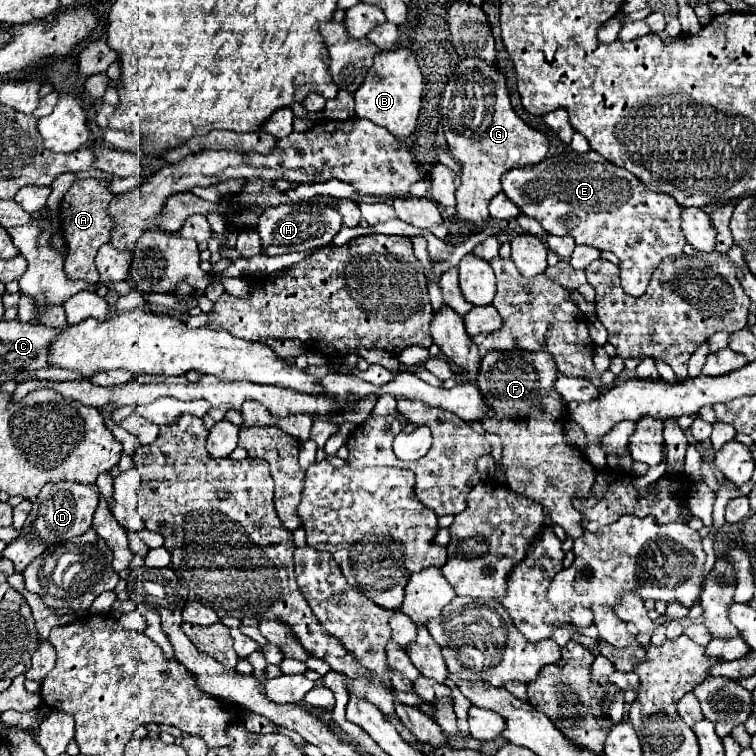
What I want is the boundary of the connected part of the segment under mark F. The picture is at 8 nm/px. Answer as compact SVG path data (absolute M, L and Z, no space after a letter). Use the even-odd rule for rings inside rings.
M492 352L480 362L476 384L484 394L492 412L484 418L482 426L486 432L496 434L502 440L502 472L508 486L516 494L524 494L538 502L552 518L554 524L566 530L566 536L576 540L584 534L580 522L580 510L572 506L574 498L588 498L592 494L592 482L596 478L596 468L584 458L582 452L570 448L564 436L564 402L554 390L554 380L558 376L556 364L546 352ZM518 410L526 414L526 424L500 424L512 422L512 414Z

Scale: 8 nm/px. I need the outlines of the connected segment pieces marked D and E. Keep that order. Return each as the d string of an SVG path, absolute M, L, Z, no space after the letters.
M60 482L60 484L48 484L42 494L34 500L34 508L28 514L28 520L24 528L20 530L20 538L14 544L8 544L2 552L4 558L12 560L16 566L16 572L22 572L36 556L40 556L48 546L66 542L74 536L84 534L92 526L94 512L100 502L100 492L96 484L78 484L78 482Z
M570 150L560 156L546 158L540 164L512 168L504 172L502 190L508 194L510 200L514 200L514 204L520 208L522 214L536 218L546 232L552 232L556 236L570 234L576 240L576 244L586 244L598 250L614 252L620 258L618 266L620 266L622 288L630 296L642 296L658 264L668 256L680 256L686 244L684 232L680 230L680 210L684 208L672 196L648 190L634 174L608 162L594 150L584 154L576 154Z

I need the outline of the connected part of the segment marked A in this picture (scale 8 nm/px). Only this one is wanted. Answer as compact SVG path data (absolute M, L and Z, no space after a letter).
M78 178L66 192L66 196L60 202L58 208L58 220L60 220L60 234L66 244L66 258L64 258L64 270L68 278L72 280L84 280L92 286L100 282L98 270L94 266L94 256L102 244L108 242L110 230L112 230L112 220L106 216L108 202L114 198L110 192L110 182L108 180L98 180L98 178Z

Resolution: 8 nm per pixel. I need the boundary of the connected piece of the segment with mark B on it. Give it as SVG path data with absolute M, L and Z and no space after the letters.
M396 48L378 52L372 68L368 70L362 86L356 90L356 116L368 118L378 126L390 130L396 138L410 136L416 130L416 120L422 104L424 78L416 62L416 54L410 48Z

